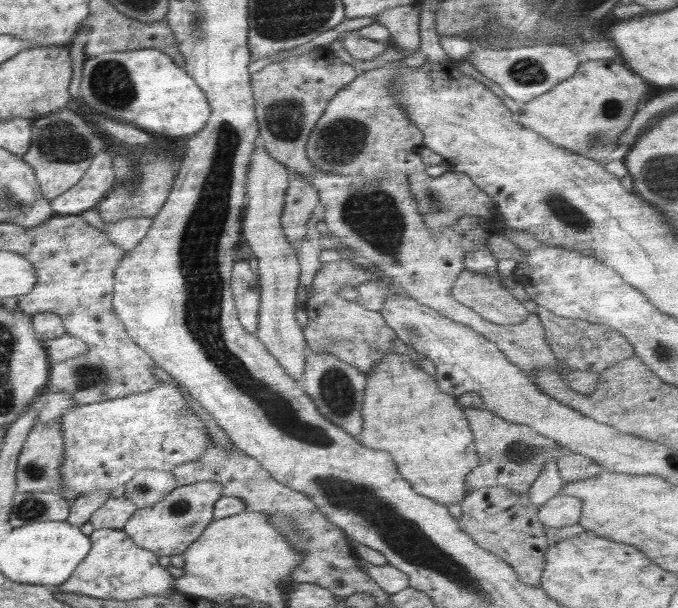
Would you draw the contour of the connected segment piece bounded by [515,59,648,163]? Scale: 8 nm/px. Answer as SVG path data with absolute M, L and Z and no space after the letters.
M594 59L579 64L572 78L567 78L552 88L546 95L519 107L515 119L524 128L532 129L544 136L548 142L567 148L602 163L616 155L620 133L624 132L637 113L640 98L648 92L648 86L641 76L613 59Z

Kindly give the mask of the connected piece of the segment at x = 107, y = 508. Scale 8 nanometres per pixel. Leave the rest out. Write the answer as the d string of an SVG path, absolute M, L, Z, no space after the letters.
M125 496L108 498L90 517L95 529L122 529L126 521L139 509Z

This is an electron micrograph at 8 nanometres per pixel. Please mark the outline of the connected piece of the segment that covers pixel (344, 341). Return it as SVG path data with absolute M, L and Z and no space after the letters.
M338 261L321 265L312 282L314 295L303 305L304 312L308 316L308 322L303 326L307 346L314 352L328 352L363 373L370 372L384 356L400 354L408 356L416 366L420 366L430 376L435 376L436 369L432 360L428 360L426 356L404 344L379 311L369 311L356 301L338 296L342 288L354 287L370 280L374 278L368 269L350 262Z

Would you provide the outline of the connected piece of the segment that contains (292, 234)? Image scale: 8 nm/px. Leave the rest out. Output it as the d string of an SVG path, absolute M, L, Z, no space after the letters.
M292 171L285 194L285 205L280 218L282 229L290 247L300 250L307 234L306 222L311 218L319 194L316 187L302 179L302 173Z

